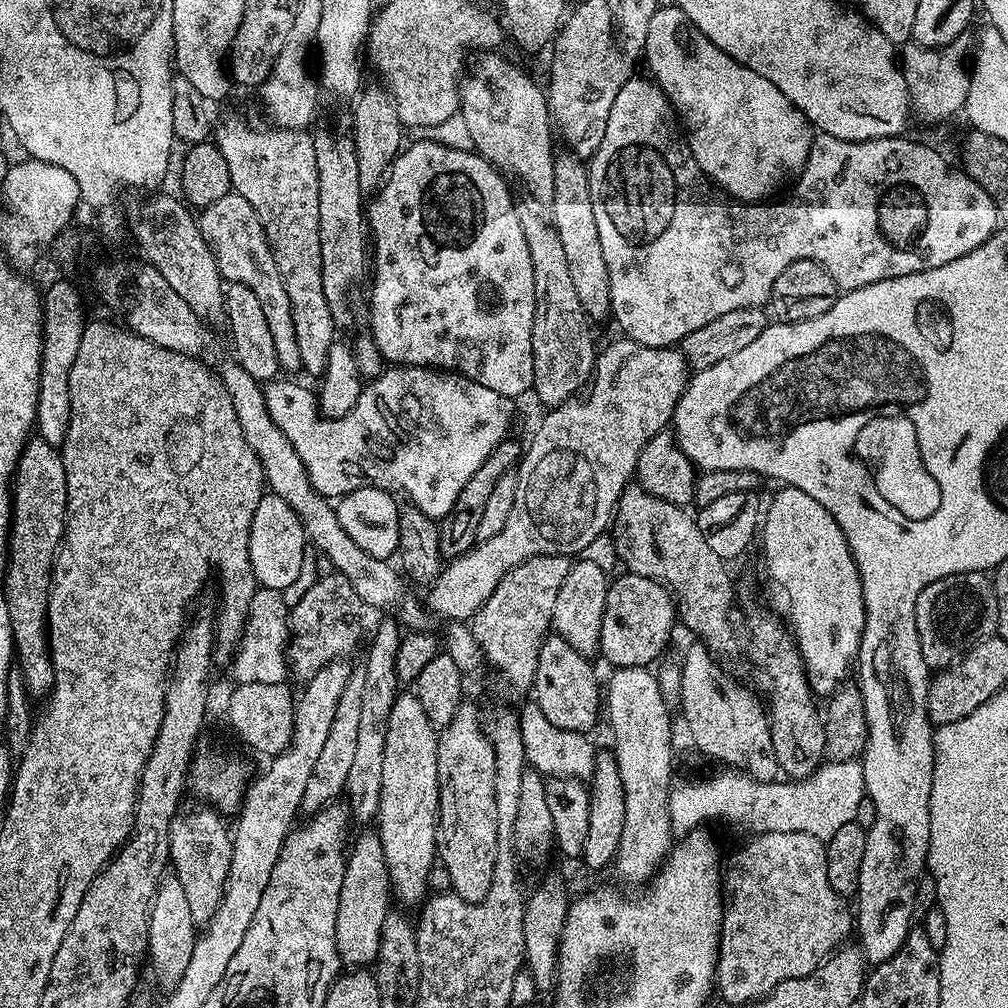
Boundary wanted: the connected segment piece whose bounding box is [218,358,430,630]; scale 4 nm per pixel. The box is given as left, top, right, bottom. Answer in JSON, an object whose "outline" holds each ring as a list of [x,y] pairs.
{"outline":[[[228,358],[228,361],[218,368],[218,375],[232,398],[246,440],[250,442],[254,454],[258,454],[262,462],[267,487],[275,495],[283,498],[298,514],[300,521],[304,523],[309,541],[313,545],[317,544],[324,551],[325,558],[336,567],[333,569],[350,581],[354,590],[358,590],[358,598],[364,601],[369,609],[388,608],[401,599],[399,619],[403,627],[408,630],[427,629],[429,613],[421,601],[419,604],[414,597],[404,596],[404,584],[400,581],[401,573],[399,571],[396,573],[388,560],[379,560],[368,554],[366,550],[362,550],[362,546],[350,534],[346,534],[346,530],[338,522],[336,509],[330,503],[329,497],[313,488],[309,472],[302,458],[298,458],[298,450],[294,450],[290,438],[286,438],[286,434],[282,434],[282,430],[270,418],[261,381],[252,378],[235,358]]]}

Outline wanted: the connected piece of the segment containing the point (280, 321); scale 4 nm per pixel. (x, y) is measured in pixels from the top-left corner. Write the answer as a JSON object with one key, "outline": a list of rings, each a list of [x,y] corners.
{"outline":[[[233,190],[218,198],[218,202],[214,202],[209,208],[203,209],[199,213],[198,223],[200,233],[210,246],[220,275],[225,281],[245,284],[250,286],[250,290],[254,290],[254,294],[258,294],[258,302],[262,302],[262,311],[266,313],[266,322],[270,325],[270,334],[274,337],[274,350],[278,354],[281,369],[288,374],[297,371],[300,368],[300,354],[290,310],[290,298],[286,296],[284,279],[276,268],[272,248],[268,245],[264,227],[254,206],[250,206],[246,198]]]}

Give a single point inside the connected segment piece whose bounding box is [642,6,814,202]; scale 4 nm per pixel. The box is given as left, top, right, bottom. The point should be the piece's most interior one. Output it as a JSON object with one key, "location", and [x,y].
{"location":[746,136]}

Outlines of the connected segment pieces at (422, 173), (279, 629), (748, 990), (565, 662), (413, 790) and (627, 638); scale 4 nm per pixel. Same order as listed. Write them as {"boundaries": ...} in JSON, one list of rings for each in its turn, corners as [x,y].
{"boundaries":[[[[416,140],[412,145],[405,147],[399,153],[388,168],[388,173],[380,184],[378,191],[371,197],[370,203],[366,208],[366,223],[370,233],[370,280],[372,276],[372,328],[370,335],[374,338],[376,345],[383,354],[385,361],[392,366],[407,366],[409,368],[431,368],[433,370],[447,370],[457,373],[482,386],[490,386],[500,396],[517,398],[523,392],[531,393],[533,391],[532,383],[534,382],[534,350],[532,349],[532,331],[534,330],[534,262],[530,262],[530,246],[526,246],[526,234],[522,232],[522,222],[520,221],[520,210],[517,201],[512,201],[512,194],[508,190],[508,184],[503,180],[501,169],[497,168],[490,160],[485,160],[483,156],[475,151],[467,152],[451,148],[445,144],[439,144],[433,140]]],[[[273,586],[271,588],[261,588],[257,587],[254,598],[250,602],[248,607],[248,623],[244,626],[244,637],[240,640],[238,649],[235,651],[234,657],[236,656],[236,661],[232,664],[232,676],[233,681],[236,684],[249,684],[250,682],[266,682],[267,684],[282,684],[289,679],[290,676],[290,665],[288,663],[288,645],[290,643],[290,604],[289,601],[284,601],[285,593],[281,591],[279,587]]],[[[762,832],[752,836],[753,840],[749,844],[744,844],[732,857],[726,860],[726,886],[733,891],[732,897],[729,895],[726,900],[727,908],[724,913],[724,923],[720,933],[720,957],[716,960],[716,979],[718,992],[721,992],[732,1004],[751,1005],[753,1000],[759,1000],[773,992],[779,984],[794,978],[802,978],[810,974],[818,965],[823,964],[837,948],[845,943],[848,931],[854,928],[854,912],[848,909],[845,897],[838,895],[834,886],[830,884],[830,874],[828,873],[828,846],[825,841],[809,833],[802,832]]],[[[549,634],[544,639],[542,650],[538,654],[538,670],[536,671],[536,682],[534,685],[534,702],[554,726],[562,726],[564,730],[574,730],[575,732],[587,733],[588,728],[596,724],[596,719],[602,716],[602,680],[596,677],[596,672],[592,669],[593,661],[589,657],[583,656],[566,640],[566,638]]],[[[401,691],[394,702],[394,710],[390,710],[390,726],[386,730],[386,759],[382,765],[382,790],[380,791],[380,811],[378,813],[378,831],[382,838],[382,844],[386,850],[386,864],[390,870],[392,879],[392,891],[395,899],[404,904],[419,905],[429,895],[428,875],[431,866],[438,860],[436,846],[436,821],[440,819],[440,783],[438,782],[438,730],[430,722],[426,710],[422,706],[419,697],[411,691]]],[[[628,572],[611,581],[606,594],[606,610],[602,620],[602,634],[600,635],[601,657],[612,663],[616,668],[642,668],[652,666],[652,663],[664,652],[668,639],[672,636],[672,627],[678,624],[678,609],[675,599],[665,585],[658,580],[651,580],[648,576],[640,576],[636,572]]]]}

